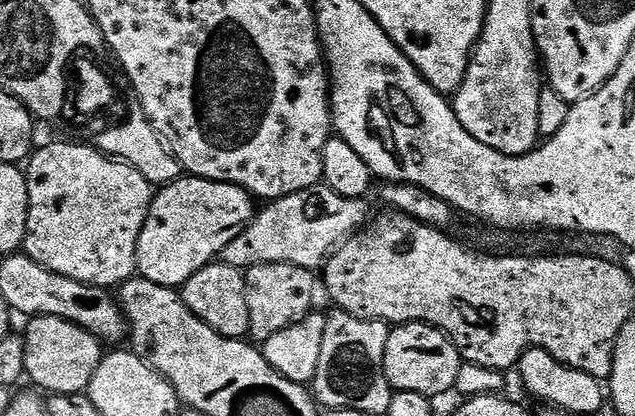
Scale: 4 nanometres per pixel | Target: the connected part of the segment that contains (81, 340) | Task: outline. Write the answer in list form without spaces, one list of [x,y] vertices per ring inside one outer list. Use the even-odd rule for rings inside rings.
[[[41,314],[33,317],[28,331],[23,331],[26,348],[27,381],[32,381],[41,391],[54,394],[83,394],[98,368],[102,357],[102,343],[90,332],[58,316]],[[44,389],[44,390],[43,390]]]

